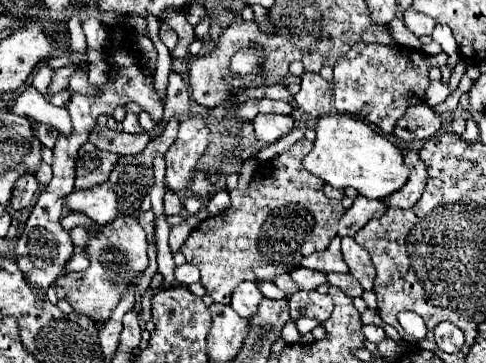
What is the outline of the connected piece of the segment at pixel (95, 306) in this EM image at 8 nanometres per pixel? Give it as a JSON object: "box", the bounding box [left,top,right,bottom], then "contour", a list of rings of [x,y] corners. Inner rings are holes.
{"box":[55,217,149,323],"contour":[[[117,217],[99,231],[91,231],[91,241],[85,249],[91,255],[91,265],[83,273],[65,273],[55,281],[57,297],[67,299],[73,309],[85,313],[99,323],[109,319],[109,311],[117,305],[121,291],[133,281],[137,271],[145,271],[149,265],[147,259],[147,241],[145,231],[135,217]]]}

